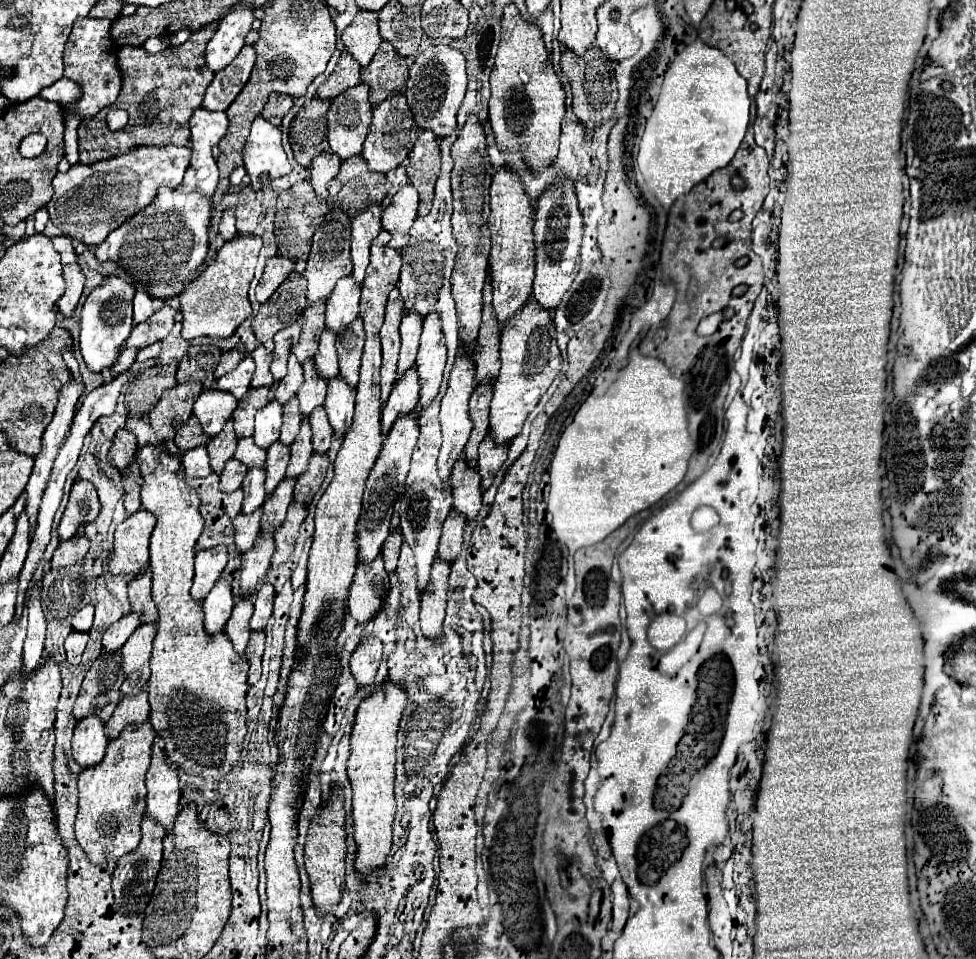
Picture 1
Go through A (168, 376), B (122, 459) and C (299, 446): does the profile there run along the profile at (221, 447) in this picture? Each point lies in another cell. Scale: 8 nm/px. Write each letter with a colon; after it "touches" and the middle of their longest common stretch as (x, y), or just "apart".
A: apart
B: apart
C: apart

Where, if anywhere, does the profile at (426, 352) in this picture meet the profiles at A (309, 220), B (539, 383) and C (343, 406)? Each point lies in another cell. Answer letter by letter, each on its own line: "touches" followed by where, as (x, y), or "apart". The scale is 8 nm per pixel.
A: apart
B: apart
C: apart

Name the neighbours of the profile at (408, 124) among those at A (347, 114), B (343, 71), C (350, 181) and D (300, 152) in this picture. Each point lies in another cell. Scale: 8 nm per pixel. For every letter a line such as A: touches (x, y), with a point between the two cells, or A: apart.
A: touches (368, 130)
B: apart
C: touches (369, 167)
D: apart

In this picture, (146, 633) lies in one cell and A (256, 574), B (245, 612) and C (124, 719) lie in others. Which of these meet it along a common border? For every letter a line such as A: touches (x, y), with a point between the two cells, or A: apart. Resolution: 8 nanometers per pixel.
A: apart
B: apart
C: touches (134, 694)

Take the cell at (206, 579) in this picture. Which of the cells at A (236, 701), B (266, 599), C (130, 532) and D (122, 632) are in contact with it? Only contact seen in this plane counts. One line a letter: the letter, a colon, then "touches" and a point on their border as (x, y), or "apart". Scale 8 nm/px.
A: touches (192, 580)
B: apart
C: apart
D: apart

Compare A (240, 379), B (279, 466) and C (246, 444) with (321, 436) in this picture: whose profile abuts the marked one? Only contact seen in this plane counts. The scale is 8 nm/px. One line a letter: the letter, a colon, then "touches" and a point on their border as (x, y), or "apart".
A: apart
B: apart
C: apart

